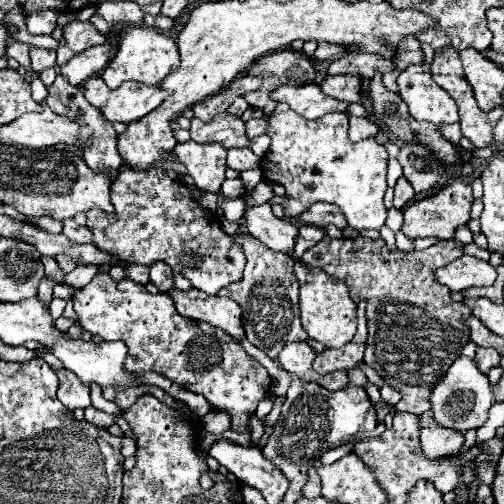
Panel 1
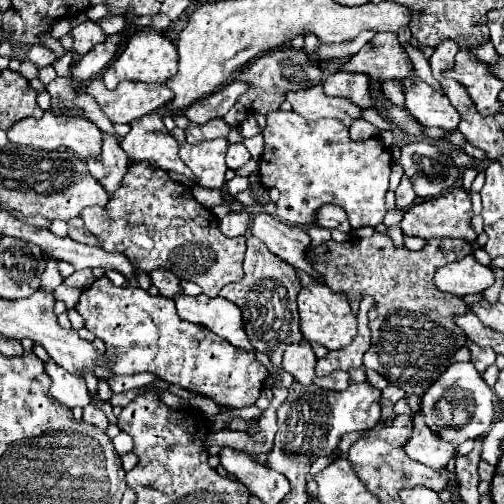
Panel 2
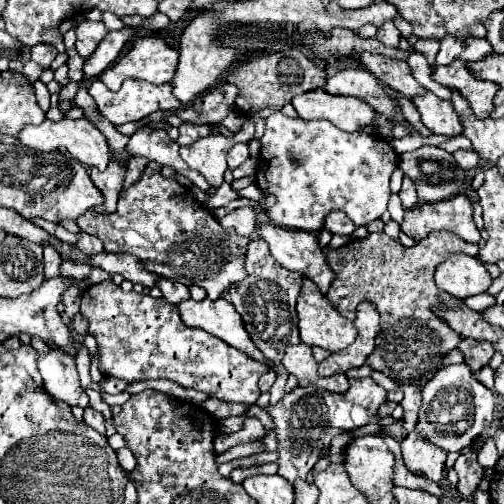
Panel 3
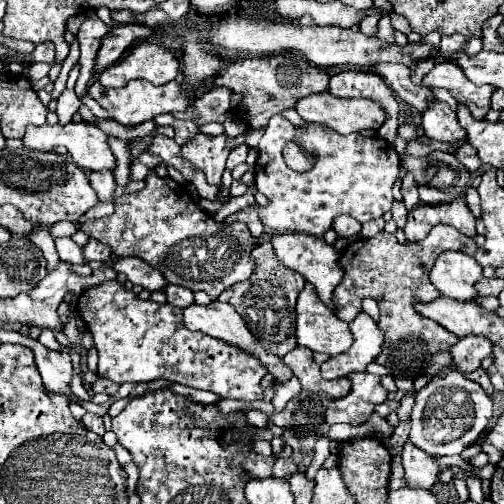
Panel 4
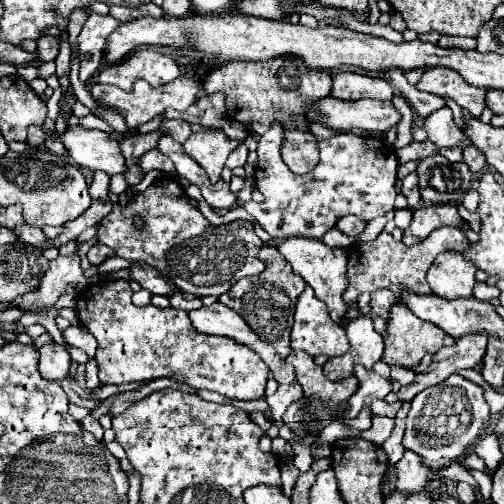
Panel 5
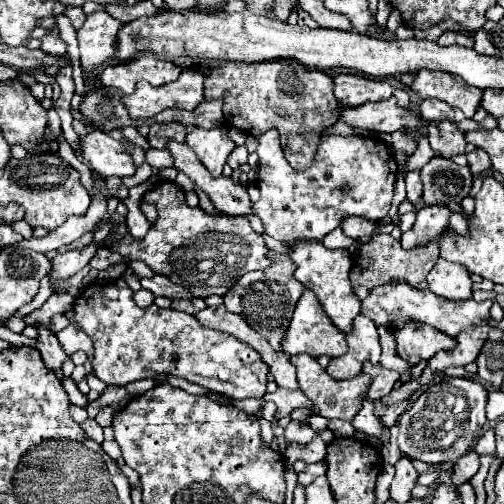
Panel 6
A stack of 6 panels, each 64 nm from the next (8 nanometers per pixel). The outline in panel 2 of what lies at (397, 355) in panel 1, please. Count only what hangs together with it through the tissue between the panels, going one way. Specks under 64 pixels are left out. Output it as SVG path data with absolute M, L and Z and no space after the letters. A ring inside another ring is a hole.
M374 234L370 238L352 238L346 242L334 242L328 240L316 248L312 248L308 252L308 260L312 262L314 270L318 272L318 276L336 292L344 292L350 300L352 310L358 310L360 298L364 296L372 296L376 300L376 306L370 310L370 332L372 332L372 342L370 342L370 350L364 354L364 366L376 370L378 374L382 374L392 386L404 388L406 398L396 402L394 406L394 414L404 414L404 412L412 412L412 408L408 406L408 396L416 394L418 402L422 406L422 396L428 392L426 388L438 380L438 376L444 372L444 368L448 368L452 364L452 356L456 354L458 348L468 344L468 336L464 334L464 330L460 330L454 324L456 316L462 316L468 312L468 306L462 298L452 296L448 292L442 292L436 288L436 284L432 282L434 272L444 266L450 264L454 260L460 260L468 254L472 254L472 246L462 240L462 238L432 238L428 240L426 248L422 248L420 252L412 252L406 247L398 248L393 245L391 238L382 236L382 234Z

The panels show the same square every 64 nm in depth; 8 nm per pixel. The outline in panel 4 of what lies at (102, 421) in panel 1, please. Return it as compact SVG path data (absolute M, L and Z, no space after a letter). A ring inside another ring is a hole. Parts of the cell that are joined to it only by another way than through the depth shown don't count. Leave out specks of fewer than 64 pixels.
M86 412L84 414L84 418L82 418L82 422L84 422L84 426L88 428L88 430L92 430L92 432L96 432L98 436L104 436L104 422L102 422L102 416L98 416L98 414L92 414L92 412Z

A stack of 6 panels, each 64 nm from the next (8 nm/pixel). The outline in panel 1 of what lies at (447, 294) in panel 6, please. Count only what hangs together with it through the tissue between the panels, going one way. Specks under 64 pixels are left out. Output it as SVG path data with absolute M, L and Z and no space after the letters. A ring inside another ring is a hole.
M460 256L436 272L436 280L450 290L464 290L470 286L492 286L496 268L474 256Z

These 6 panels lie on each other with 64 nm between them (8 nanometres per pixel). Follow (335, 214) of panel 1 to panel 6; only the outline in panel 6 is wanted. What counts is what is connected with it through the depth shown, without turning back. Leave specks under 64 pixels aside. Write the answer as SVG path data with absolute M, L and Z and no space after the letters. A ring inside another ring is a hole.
M348 216L340 224L340 228L355 240L375 233L391 234L394 227L395 225L392 222L377 226L375 222L357 216Z

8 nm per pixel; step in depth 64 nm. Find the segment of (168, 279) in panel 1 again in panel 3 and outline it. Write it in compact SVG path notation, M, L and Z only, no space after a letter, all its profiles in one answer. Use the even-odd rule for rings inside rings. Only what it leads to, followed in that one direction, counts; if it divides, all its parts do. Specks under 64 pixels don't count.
M162 276L162 278L158 278L156 286L162 290L162 296L164 296L170 304L178 304L180 300L190 298L188 288L186 288L184 284L176 282L176 280L168 280L168 278L164 278L164 276Z

